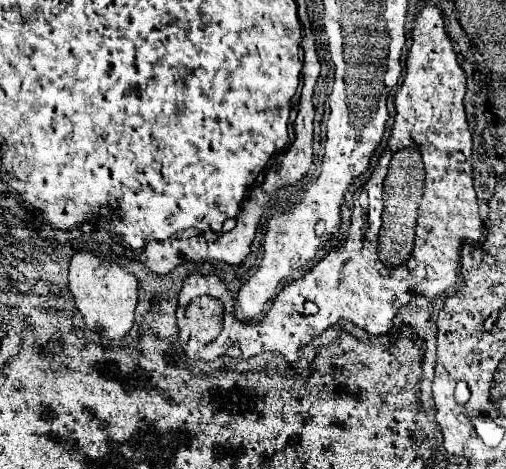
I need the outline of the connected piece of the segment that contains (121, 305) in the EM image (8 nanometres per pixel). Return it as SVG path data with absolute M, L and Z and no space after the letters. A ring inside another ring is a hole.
M75 250L67 268L67 290L73 296L73 308L83 318L85 330L99 332L107 340L121 340L131 330L137 304L137 278L123 270L115 258Z

